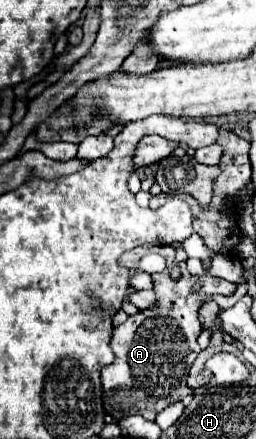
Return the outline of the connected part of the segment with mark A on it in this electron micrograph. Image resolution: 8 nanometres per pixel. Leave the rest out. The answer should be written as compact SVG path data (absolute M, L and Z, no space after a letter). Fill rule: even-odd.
M158 246L168 262L164 272L152 274L152 284L156 292L154 306L138 312L138 316L130 316L124 324L114 328L112 334L112 350L116 354L116 362L106 366L102 370L102 386L104 386L104 408L106 414L110 414L116 422L140 414L146 420L154 420L160 410L164 410L168 404L182 400L188 394L194 394L192 388L188 388L186 378L192 362L196 360L200 346L198 336L202 332L198 310L212 294L230 296L236 290L236 284L214 278L210 274L194 276L186 270L186 264L180 262L182 268L182 280L172 280L168 276L168 268L174 262L176 250L172 246ZM196 282L202 282L200 292L192 292L192 286ZM144 314L146 318L140 318Z

